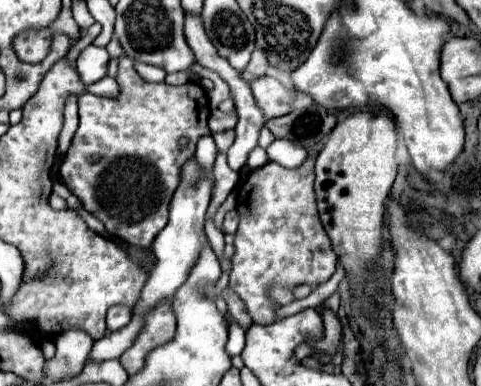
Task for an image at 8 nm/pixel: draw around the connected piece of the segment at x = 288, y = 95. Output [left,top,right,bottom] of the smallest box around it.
[251,77,299,119]

